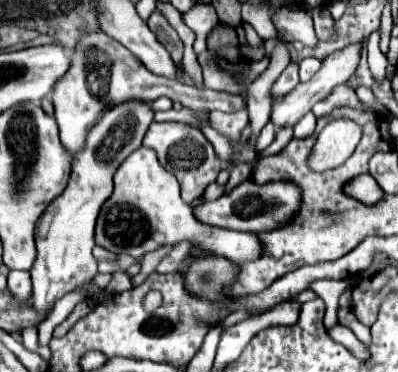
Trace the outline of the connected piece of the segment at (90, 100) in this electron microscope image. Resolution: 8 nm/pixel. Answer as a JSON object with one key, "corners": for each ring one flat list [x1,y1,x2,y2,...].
{"corners":[[90,33,76,47,72,69,68,69,64,81,60,81,60,85,56,87,56,93,52,93,52,103,56,109,54,117,60,127,60,141,74,161,74,155,86,147,88,131,104,117,106,111,126,101,150,103,162,95,170,97,172,101,180,101,184,107,194,111,204,109,232,113,240,109,240,105,244,105,244,99,240,95,212,91,206,87,190,87,180,81,168,81,166,77,154,75,128,49,124,49,124,45,108,37,106,33]]}

